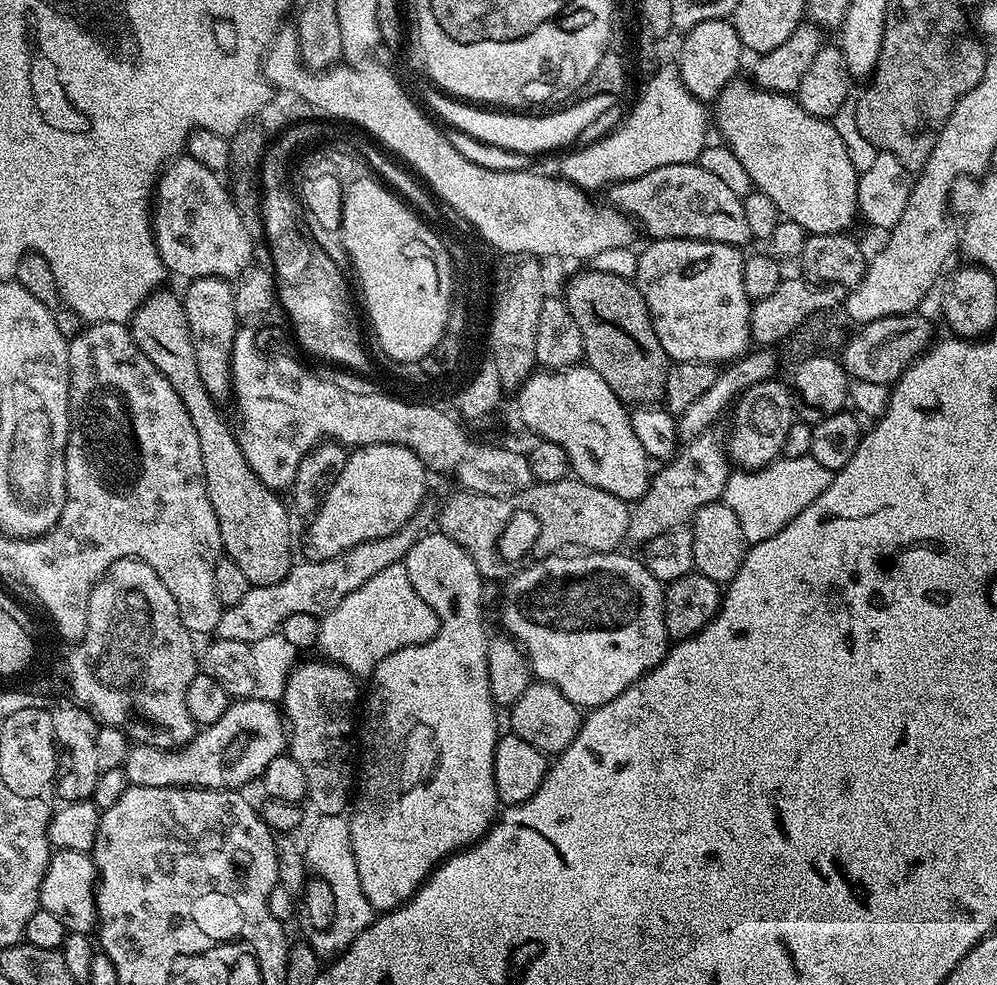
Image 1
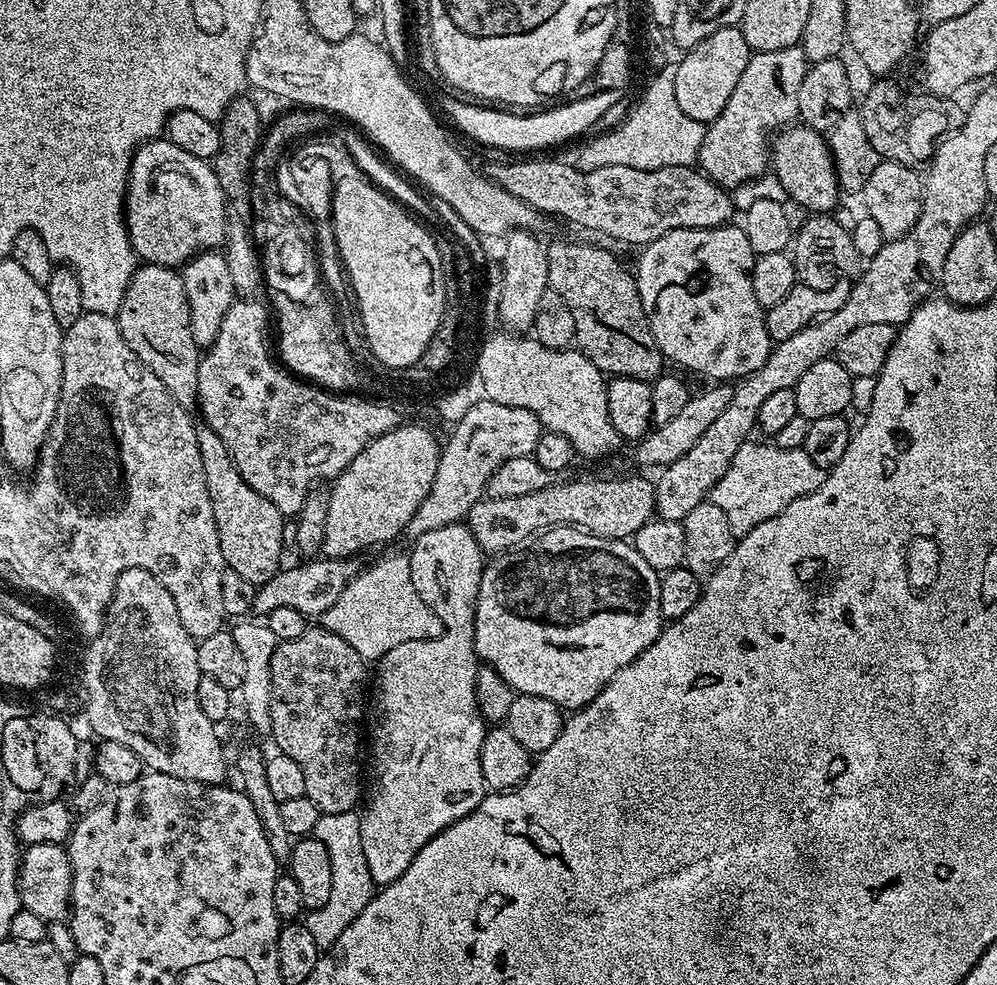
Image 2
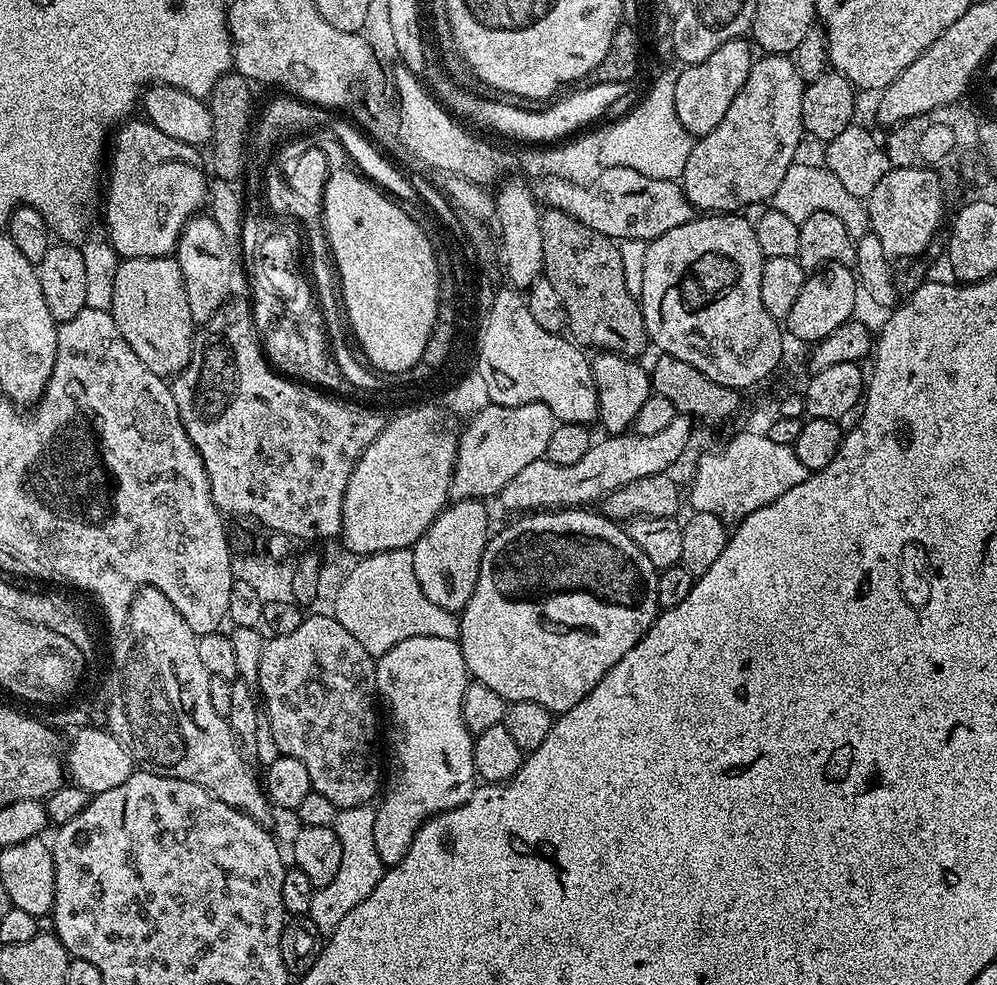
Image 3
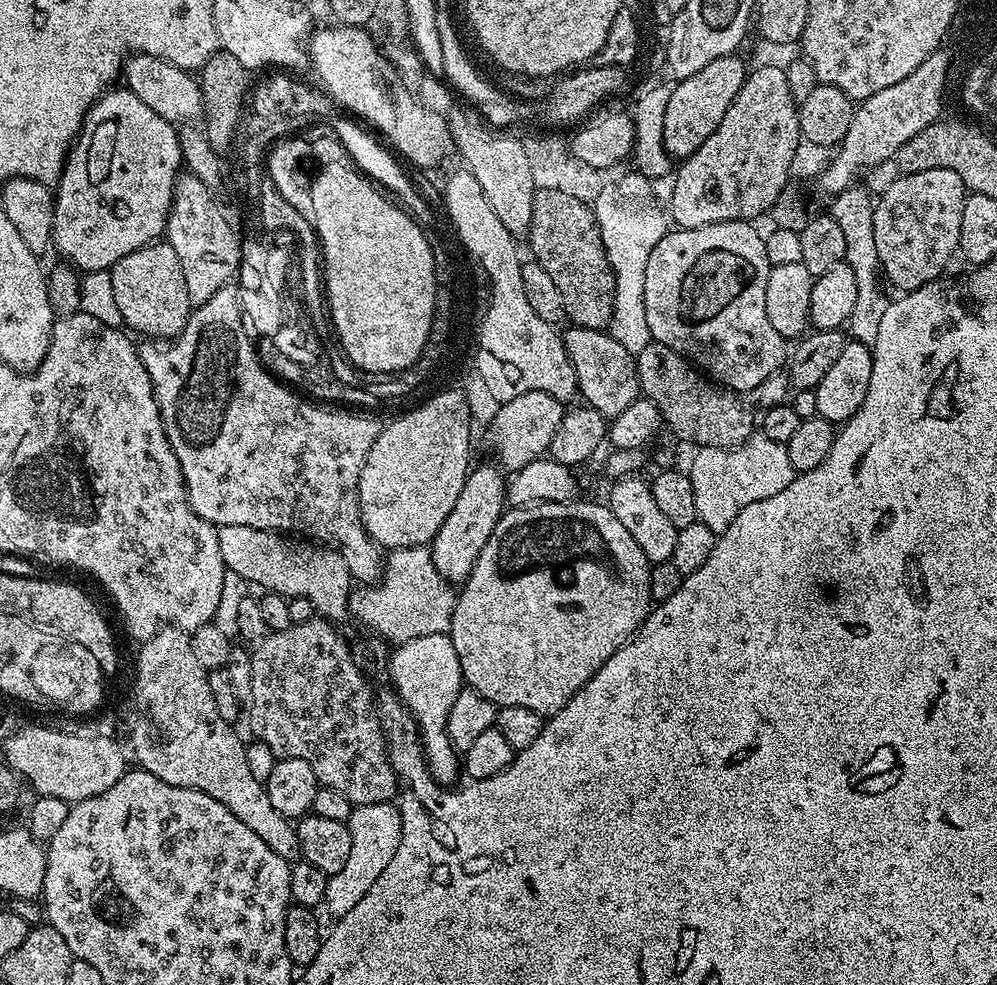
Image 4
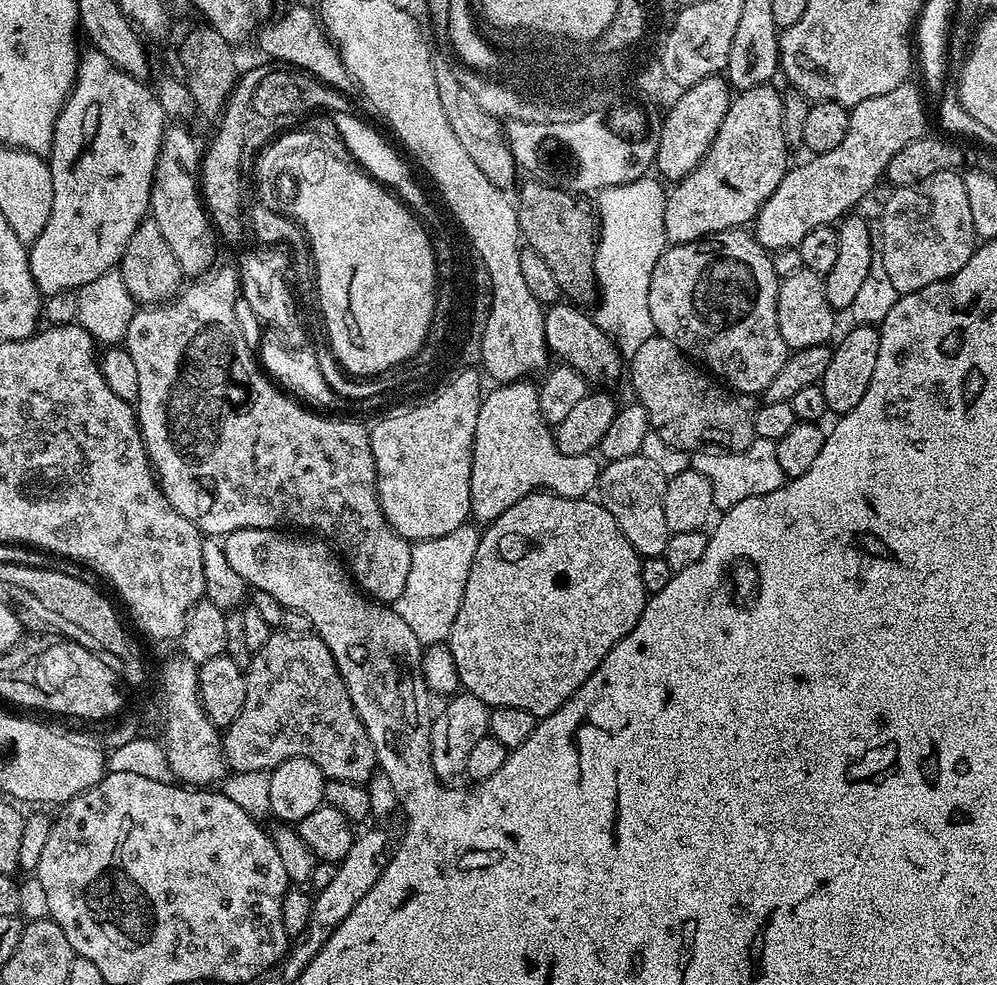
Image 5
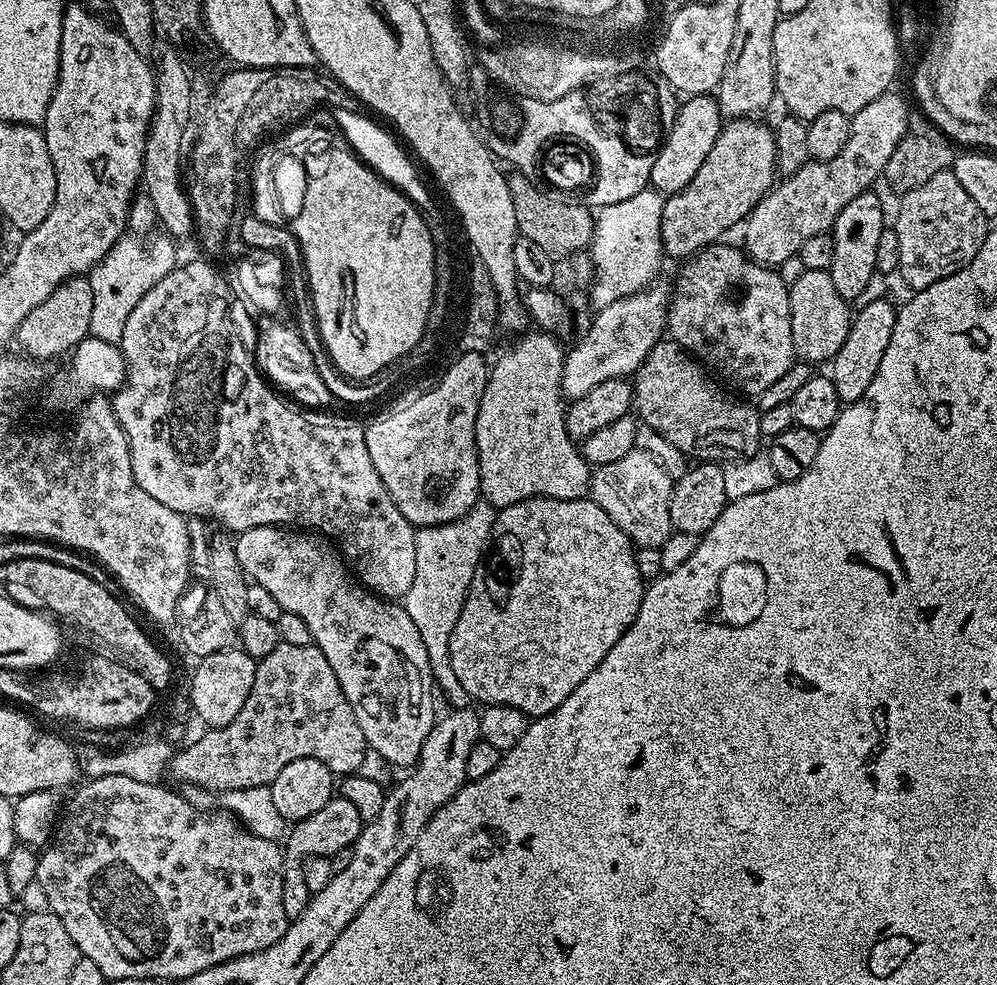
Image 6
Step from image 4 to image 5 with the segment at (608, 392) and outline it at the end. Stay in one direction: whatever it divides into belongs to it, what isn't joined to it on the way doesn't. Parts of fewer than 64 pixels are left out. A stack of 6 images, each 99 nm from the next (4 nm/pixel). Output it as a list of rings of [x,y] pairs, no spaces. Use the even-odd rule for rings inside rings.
[[[571,302],[547,305],[542,319],[546,342],[553,353],[561,356],[567,367],[596,386],[608,386],[611,380],[622,376],[622,355],[615,339],[599,328],[587,311]],[[586,312],[586,313],[584,313]],[[596,383],[596,384],[595,384]]]

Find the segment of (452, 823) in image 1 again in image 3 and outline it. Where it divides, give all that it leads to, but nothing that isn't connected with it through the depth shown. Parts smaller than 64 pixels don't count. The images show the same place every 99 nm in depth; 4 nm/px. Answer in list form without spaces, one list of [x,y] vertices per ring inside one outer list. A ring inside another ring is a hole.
[[[458,500],[449,503],[443,512],[436,515],[436,521],[417,544],[412,545],[414,578],[422,586],[422,594],[442,606],[447,612],[461,613],[478,586],[478,570],[482,554],[488,545],[488,508],[484,500]],[[429,636],[406,638],[406,642],[398,642],[376,661],[376,690],[392,719],[392,729],[388,732],[392,769],[389,772],[387,769],[386,787],[374,818],[374,846],[378,846],[378,854],[386,866],[396,864],[404,857],[406,850],[410,850],[410,842],[414,842],[414,834],[429,816],[462,806],[478,787],[472,749],[474,737],[462,718],[462,698],[468,683],[468,667],[456,640]]]

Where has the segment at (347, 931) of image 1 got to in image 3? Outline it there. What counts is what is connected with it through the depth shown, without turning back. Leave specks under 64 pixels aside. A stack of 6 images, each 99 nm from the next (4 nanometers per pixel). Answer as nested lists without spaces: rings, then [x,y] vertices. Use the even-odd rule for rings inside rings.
[[[363,804],[353,808],[342,808],[337,811],[336,823],[334,825],[338,834],[338,842],[342,842],[342,866],[338,866],[338,874],[334,882],[325,888],[317,888],[311,894],[308,900],[308,912],[306,919],[314,922],[322,934],[331,934],[366,898],[370,898],[370,890],[378,886],[378,882],[384,876],[386,865],[378,854],[378,846],[374,846],[374,818],[376,817],[376,808],[372,804]]]

